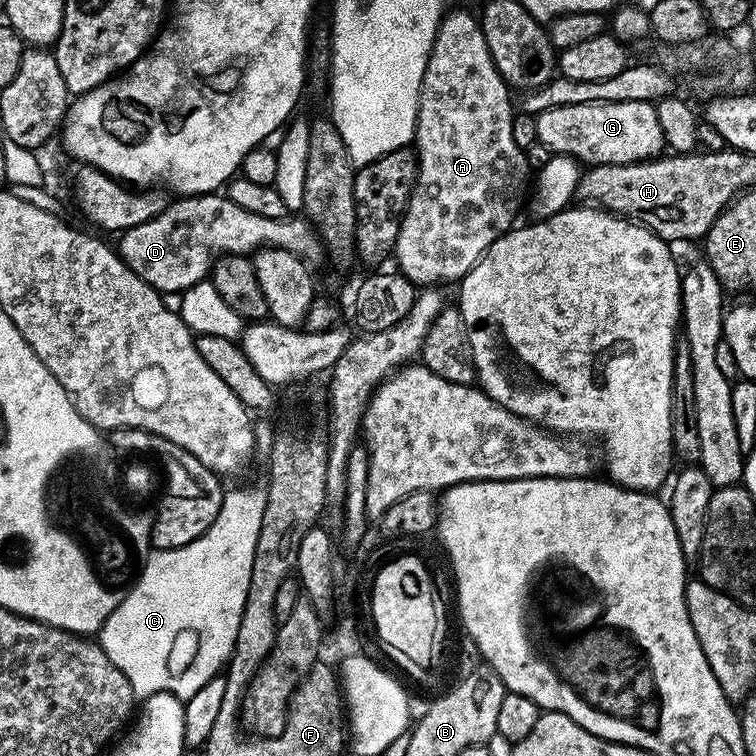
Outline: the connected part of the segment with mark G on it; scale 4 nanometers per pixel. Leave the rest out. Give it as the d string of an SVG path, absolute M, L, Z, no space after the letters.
M590 102L574 106L554 106L536 117L538 141L554 154L572 156L584 166L598 164L633 164L639 160L657 159L665 151L662 126L658 126L658 114L652 102Z

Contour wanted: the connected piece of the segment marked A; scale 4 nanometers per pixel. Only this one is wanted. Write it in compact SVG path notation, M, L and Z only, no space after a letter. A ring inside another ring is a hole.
M449 7L440 19L422 78L414 137L416 185L412 187L404 217L400 220L394 249L395 267L410 283L444 286L447 280L463 280L484 251L517 223L516 211L520 203L525 203L530 169L524 149L515 144L510 131L514 100L508 95L510 89L498 74L494 58L490 58L490 46L486 46L479 19L464 8Z

